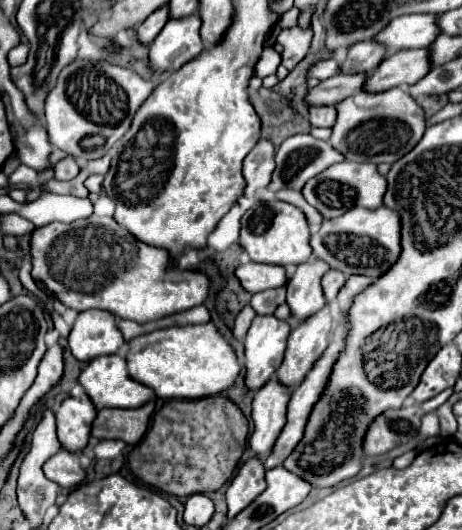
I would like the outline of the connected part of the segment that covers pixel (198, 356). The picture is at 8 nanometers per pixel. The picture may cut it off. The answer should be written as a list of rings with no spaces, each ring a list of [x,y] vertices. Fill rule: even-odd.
[[[212,321],[204,325],[160,329],[160,331],[148,333],[148,337],[136,337],[134,341],[130,341],[126,363],[128,363],[130,377],[136,377],[136,381],[152,387],[154,393],[162,399],[202,399],[202,397],[218,395],[222,391],[228,391],[234,385],[236,377],[240,375],[240,363],[238,363],[236,351]]]

